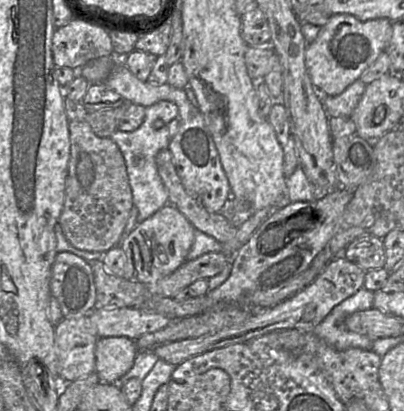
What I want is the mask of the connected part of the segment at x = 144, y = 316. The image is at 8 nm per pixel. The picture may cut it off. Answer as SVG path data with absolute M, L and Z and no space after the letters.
M95 307L89 314L100 337L124 336L132 340L164 328L172 319L135 307Z

